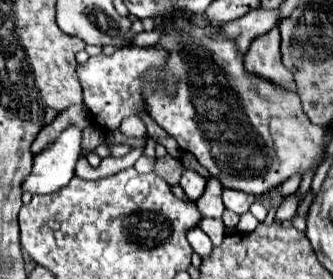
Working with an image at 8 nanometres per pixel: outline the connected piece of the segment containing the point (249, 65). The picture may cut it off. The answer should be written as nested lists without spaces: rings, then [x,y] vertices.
[[[271,29],[269,33],[257,37],[243,63],[245,63],[245,71],[249,75],[257,75],[261,79],[269,79],[275,85],[281,85],[287,91],[297,91],[293,75],[289,73],[289,69],[285,69],[285,65],[281,63],[281,53],[279,53],[279,29]]]

